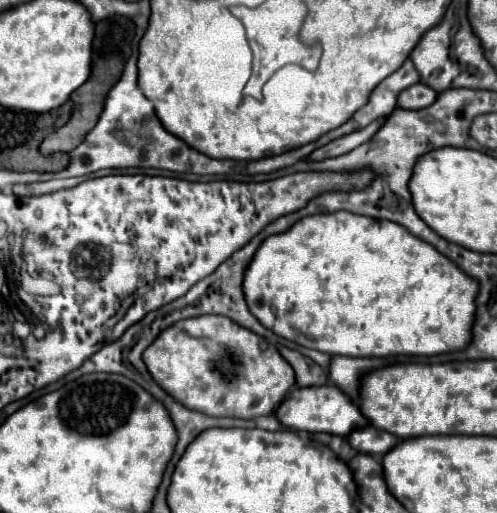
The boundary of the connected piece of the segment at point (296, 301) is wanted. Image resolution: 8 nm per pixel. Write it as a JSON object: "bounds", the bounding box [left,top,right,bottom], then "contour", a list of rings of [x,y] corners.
{"bounds":[243,211,477,355],"contour":[[[339,211],[309,215],[299,219],[285,233],[267,237],[245,269],[243,293],[249,311],[267,329],[327,355],[439,355],[461,351],[461,347],[469,343],[477,283],[433,245],[405,231],[405,227]]]}

